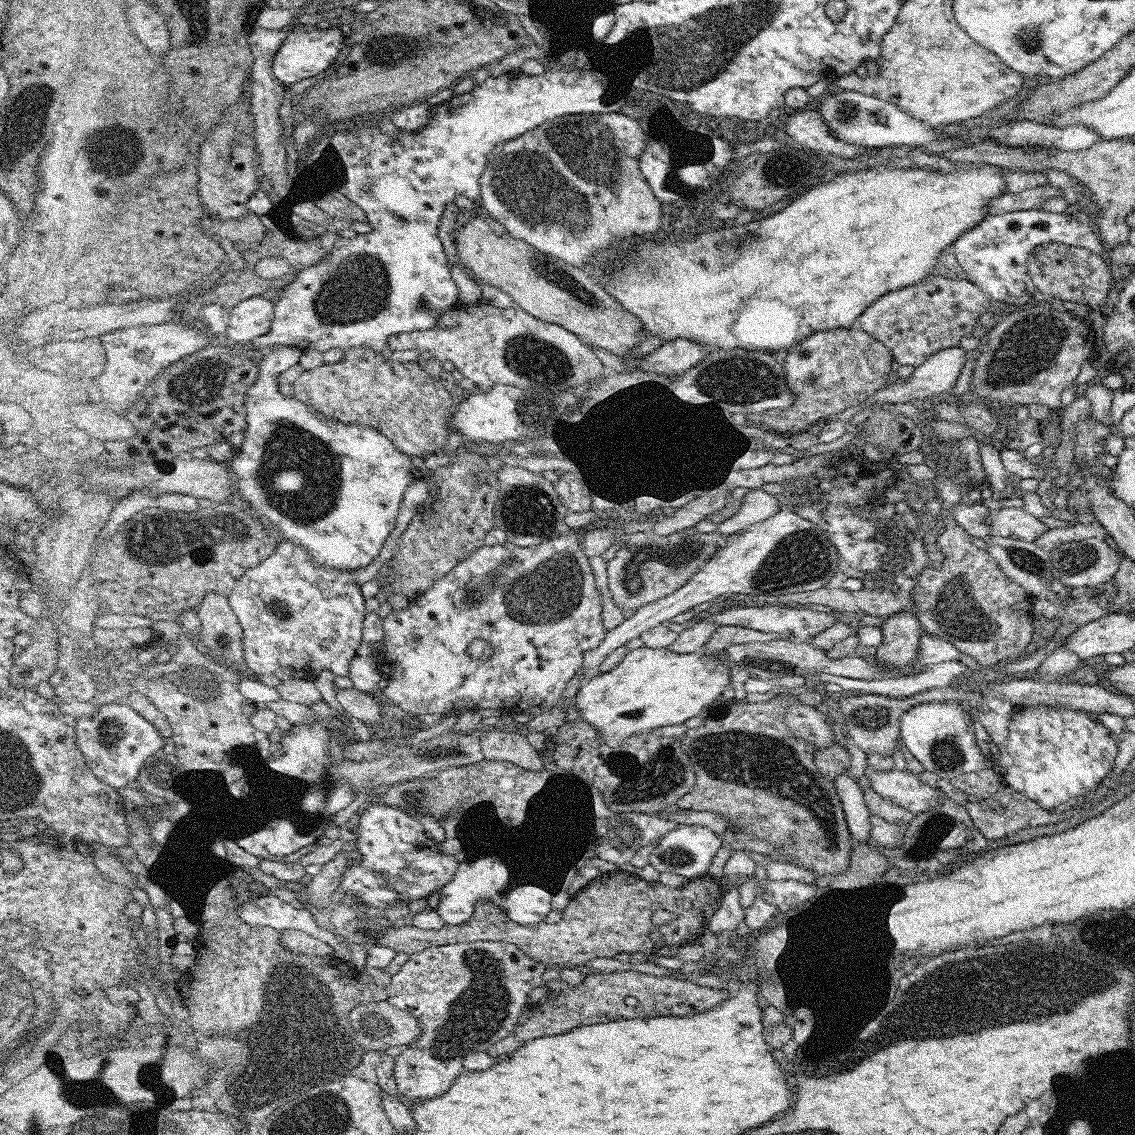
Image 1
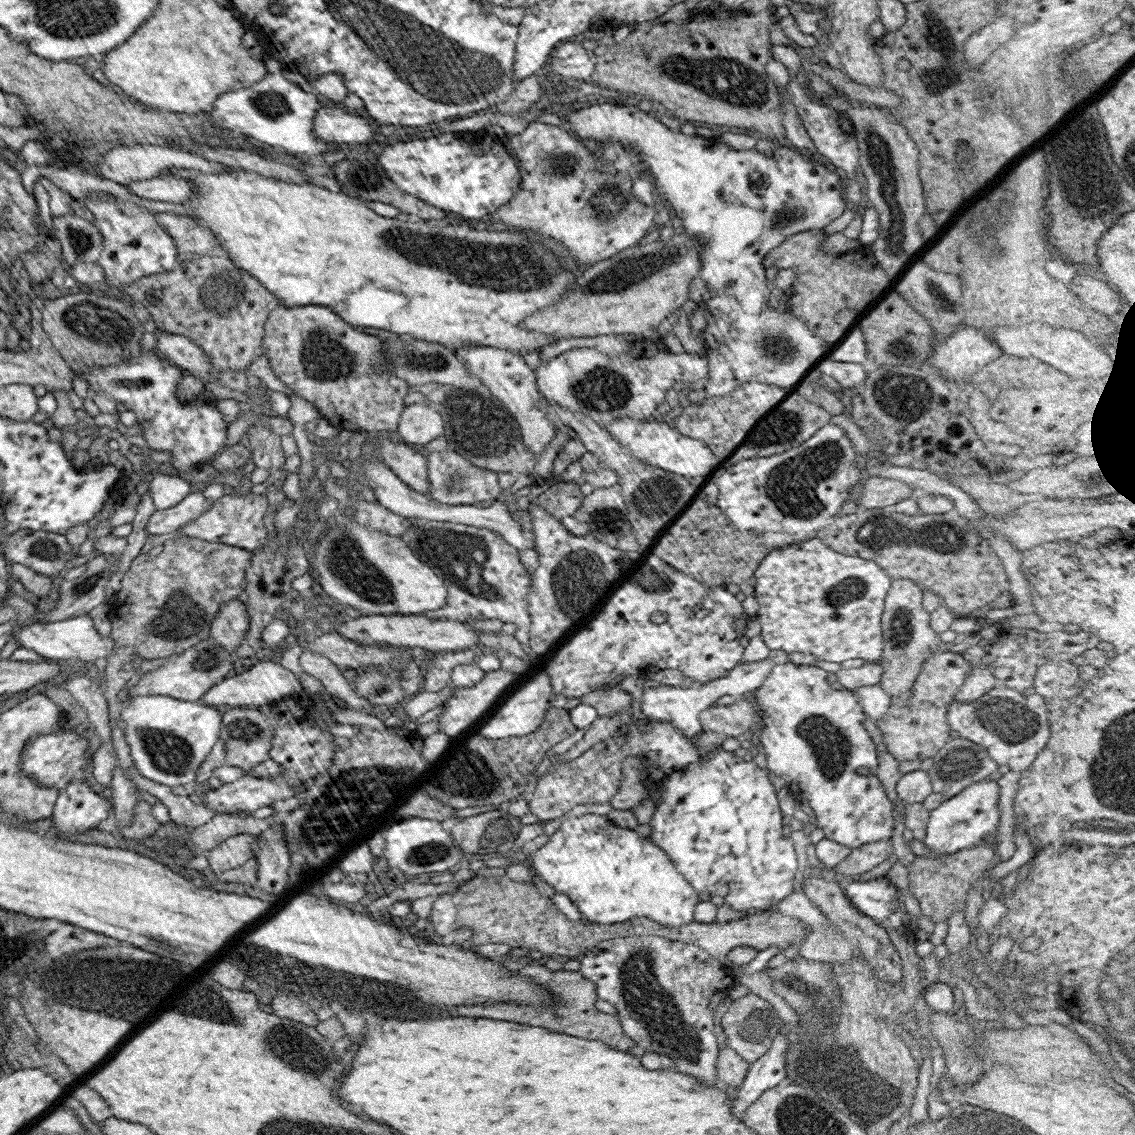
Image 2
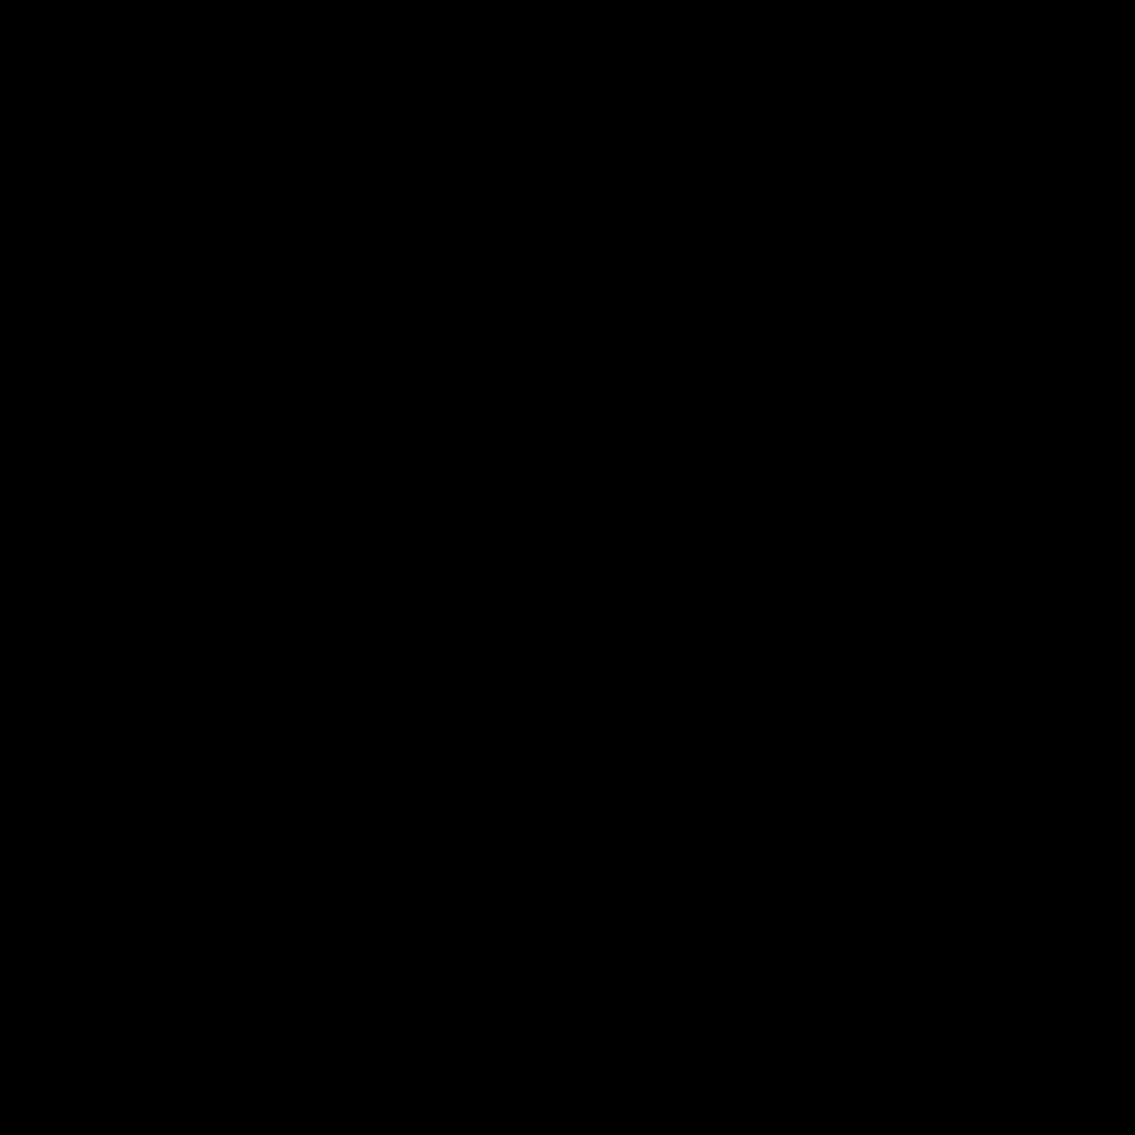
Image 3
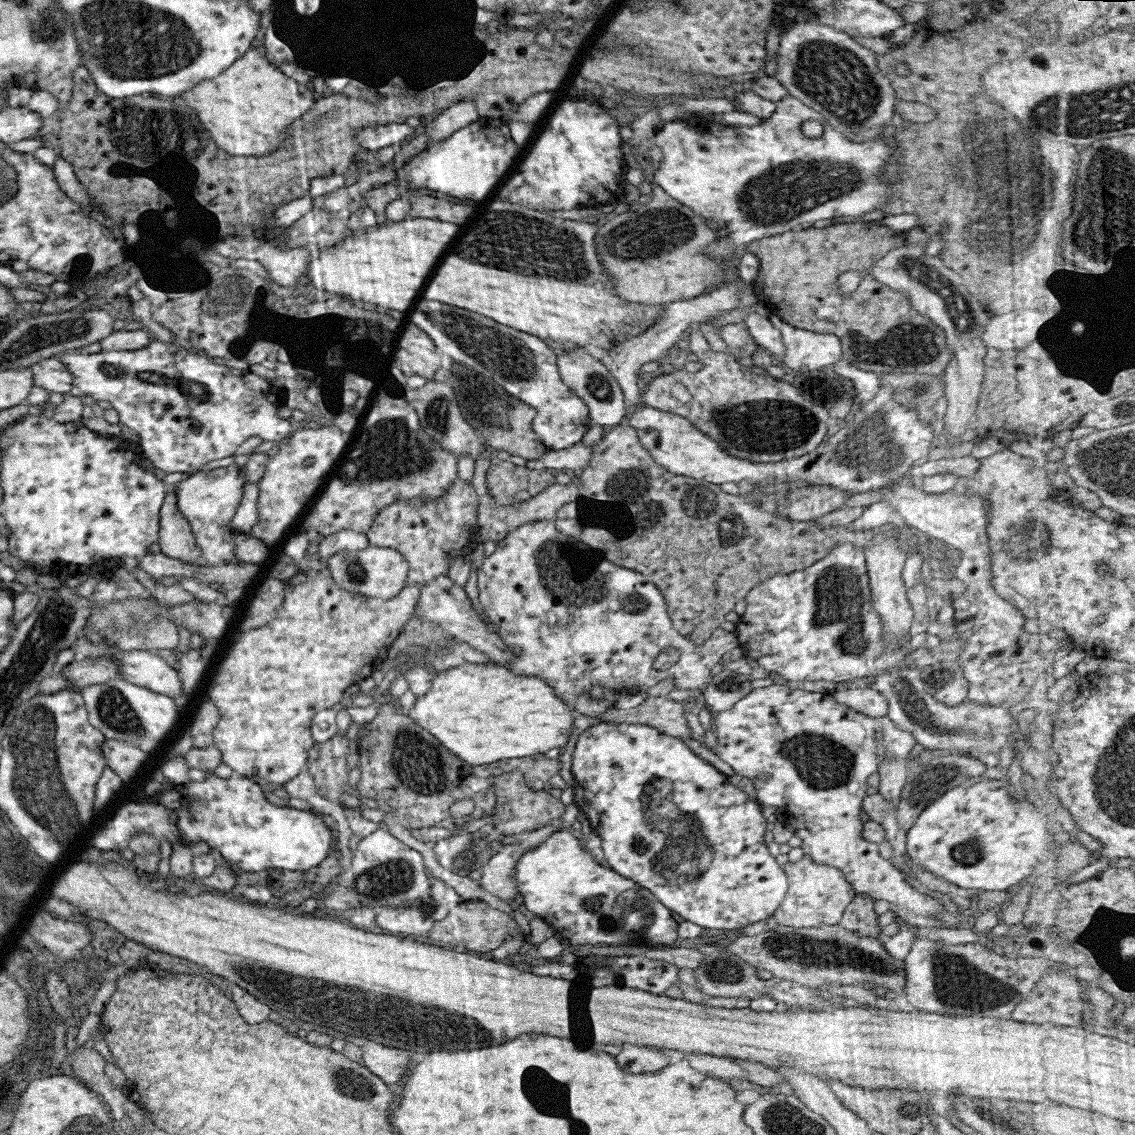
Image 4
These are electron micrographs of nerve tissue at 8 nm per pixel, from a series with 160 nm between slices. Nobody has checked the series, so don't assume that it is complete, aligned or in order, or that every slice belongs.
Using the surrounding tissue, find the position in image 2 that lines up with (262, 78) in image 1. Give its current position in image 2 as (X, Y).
(866, 117)

